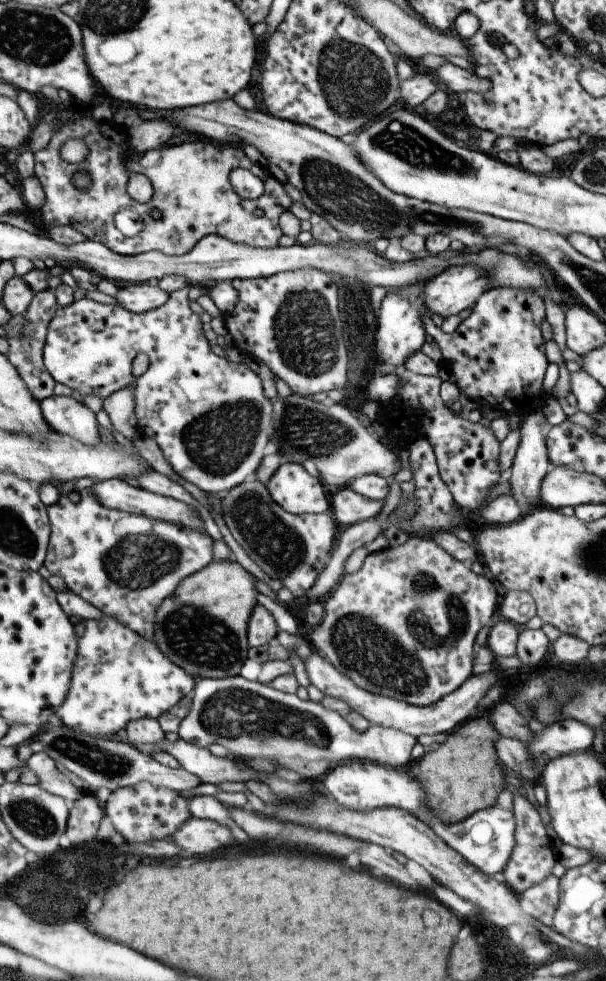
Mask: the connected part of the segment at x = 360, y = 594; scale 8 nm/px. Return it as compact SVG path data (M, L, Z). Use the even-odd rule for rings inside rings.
M411 536L401 546L370 553L354 574L343 574L324 604L326 612L322 621L311 634L312 647L368 692L419 707L432 706L473 675L476 635L490 619L496 618L496 598L492 582L474 573L469 564L450 556L431 538Z

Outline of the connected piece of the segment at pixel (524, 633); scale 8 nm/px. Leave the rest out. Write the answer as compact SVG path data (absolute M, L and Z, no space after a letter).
M521 628L515 655L522 666L540 667L540 662L548 654L548 650L550 650L550 640L542 629Z

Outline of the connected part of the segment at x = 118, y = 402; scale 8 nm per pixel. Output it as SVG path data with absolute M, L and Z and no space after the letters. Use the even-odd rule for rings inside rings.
M124 388L103 400L103 409L108 414L114 429L127 440L133 440L138 433L138 418L134 412L134 388Z

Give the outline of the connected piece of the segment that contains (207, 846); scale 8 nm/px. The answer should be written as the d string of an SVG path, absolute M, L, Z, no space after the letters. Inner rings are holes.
M188 818L170 840L179 846L184 858L190 856L208 856L222 846L232 842L232 832L226 826L220 826L214 820L202 818Z

